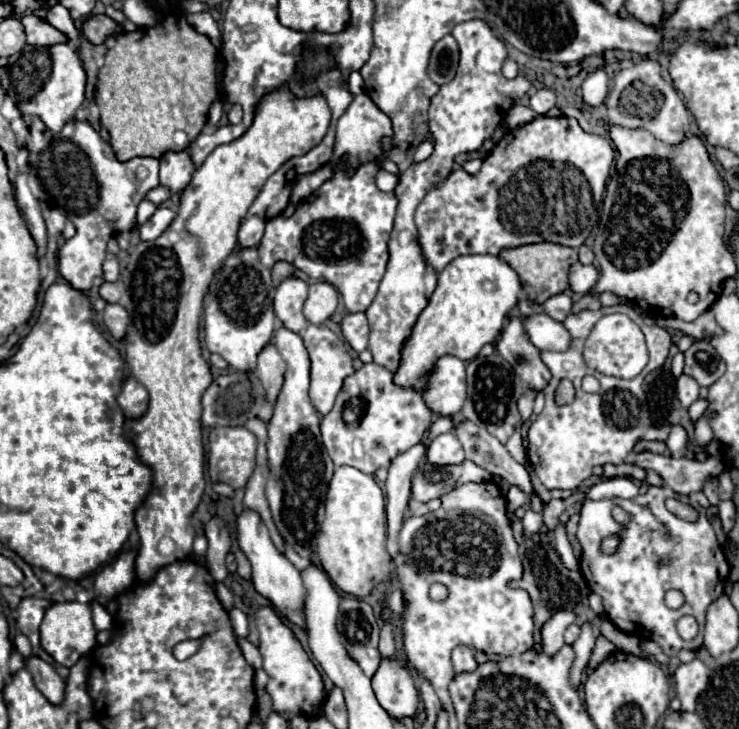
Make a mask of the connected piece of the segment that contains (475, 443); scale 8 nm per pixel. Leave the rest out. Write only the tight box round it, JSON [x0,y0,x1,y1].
[456,420,544,512]

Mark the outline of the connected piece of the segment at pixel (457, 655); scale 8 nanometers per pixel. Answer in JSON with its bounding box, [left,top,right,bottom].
[452,646,476,674]

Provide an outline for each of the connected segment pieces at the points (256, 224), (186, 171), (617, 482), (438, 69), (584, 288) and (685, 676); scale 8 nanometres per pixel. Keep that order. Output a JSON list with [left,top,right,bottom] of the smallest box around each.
[[238,216,264,248],[159,152,196,194],[586,478,638,500],[428,34,460,86],[570,262,598,296],[674,660,710,712]]

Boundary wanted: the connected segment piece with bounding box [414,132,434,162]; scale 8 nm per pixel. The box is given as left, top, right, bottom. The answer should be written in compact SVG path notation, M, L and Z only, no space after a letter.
M428 132L424 142L418 146L418 150L414 154L414 162L424 162L432 154L432 150L434 150L434 138L432 138L432 132Z

